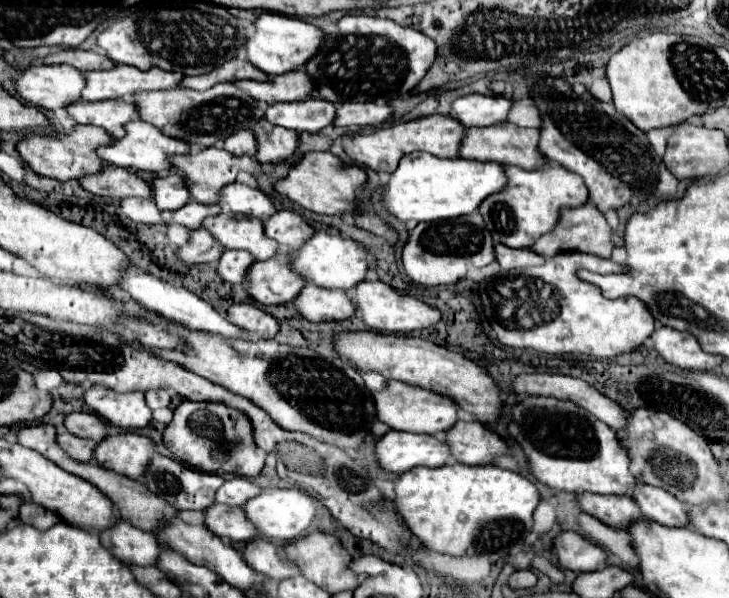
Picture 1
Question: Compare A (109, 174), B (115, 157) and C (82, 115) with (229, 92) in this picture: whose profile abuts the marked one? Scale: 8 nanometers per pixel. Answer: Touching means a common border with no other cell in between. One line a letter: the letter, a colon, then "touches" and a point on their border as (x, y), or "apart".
A: apart
B: touches (165, 133)
C: touches (136, 107)

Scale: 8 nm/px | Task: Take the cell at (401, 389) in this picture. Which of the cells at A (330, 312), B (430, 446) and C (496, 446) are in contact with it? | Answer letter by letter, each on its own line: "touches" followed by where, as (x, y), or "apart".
A: apart
B: touches (417, 432)
C: touches (450, 426)

